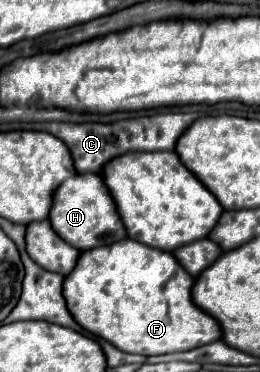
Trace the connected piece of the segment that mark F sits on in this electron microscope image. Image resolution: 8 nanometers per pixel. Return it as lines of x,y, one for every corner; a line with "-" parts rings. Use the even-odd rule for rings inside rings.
127,238
111,246
83,250
75,268
63,280
63,298
67,302
67,310
83,330
111,342
121,352
153,356
193,350
221,338
219,324
193,304
191,286
193,276
181,268
171,252
155,250

